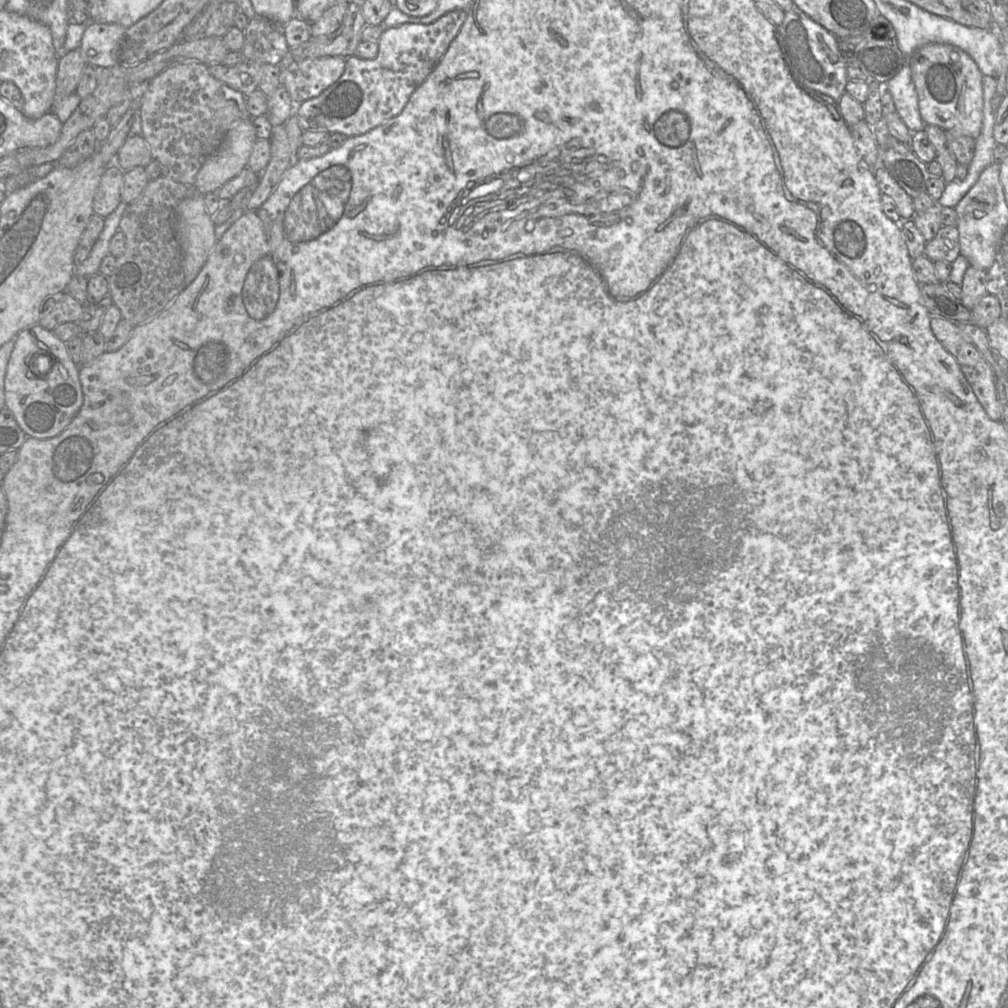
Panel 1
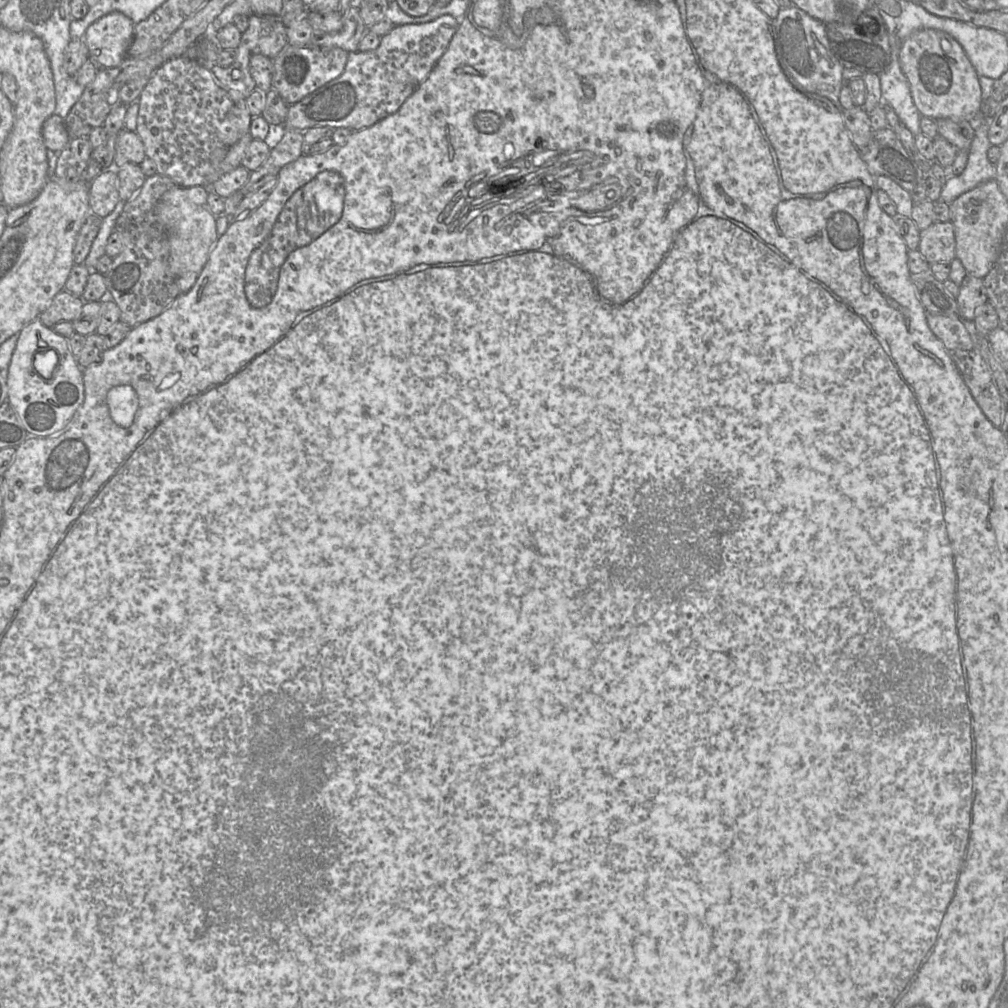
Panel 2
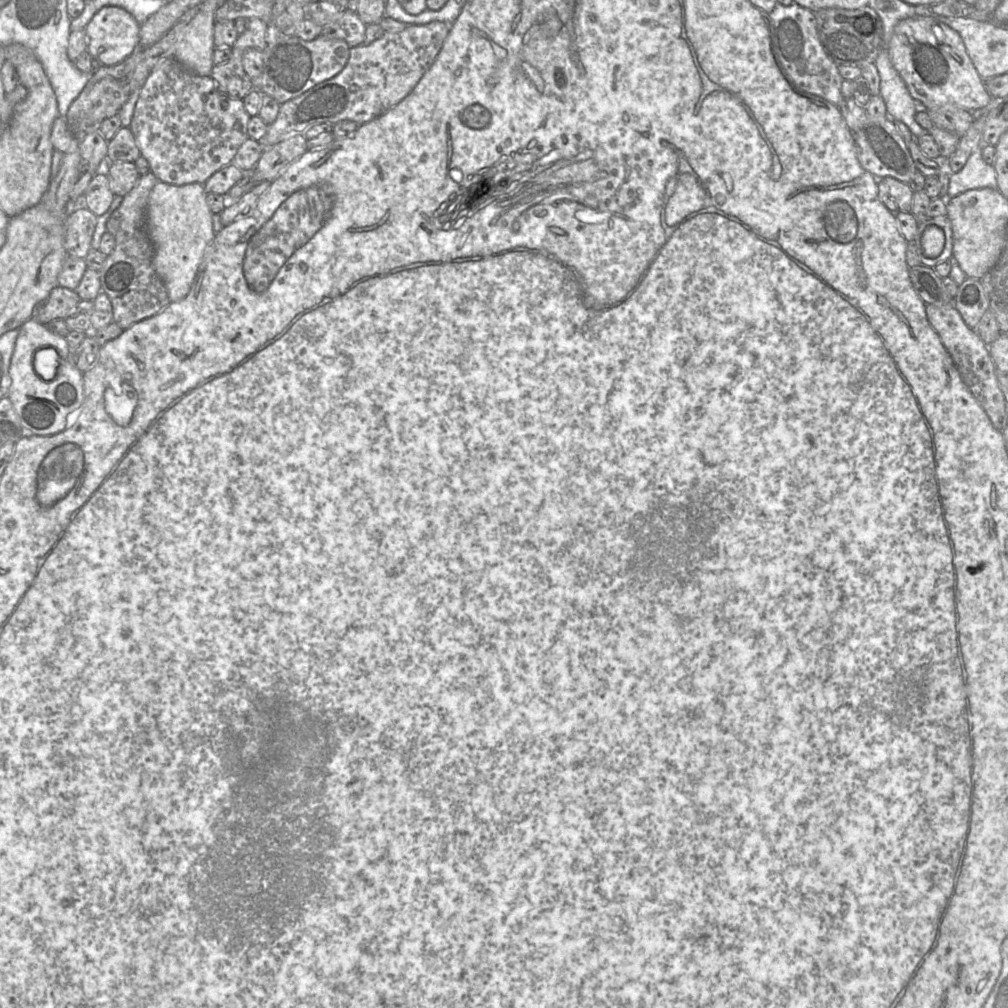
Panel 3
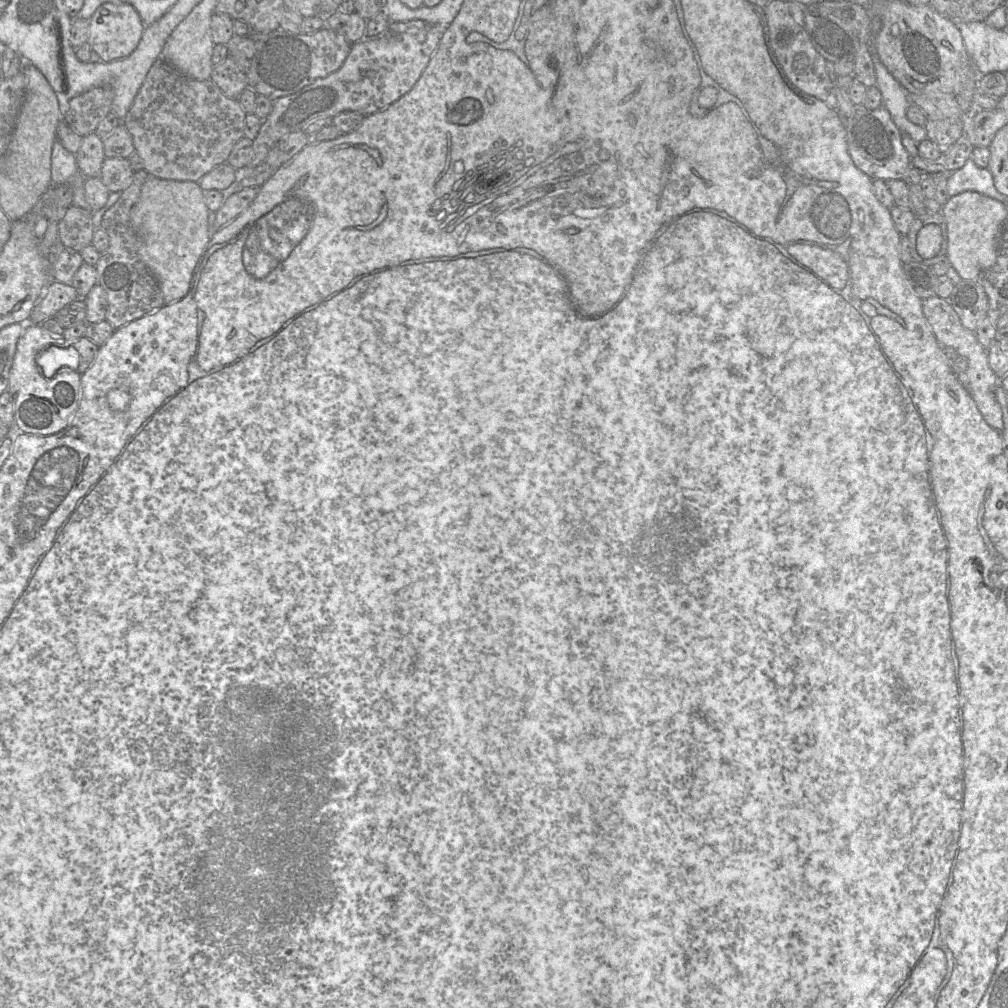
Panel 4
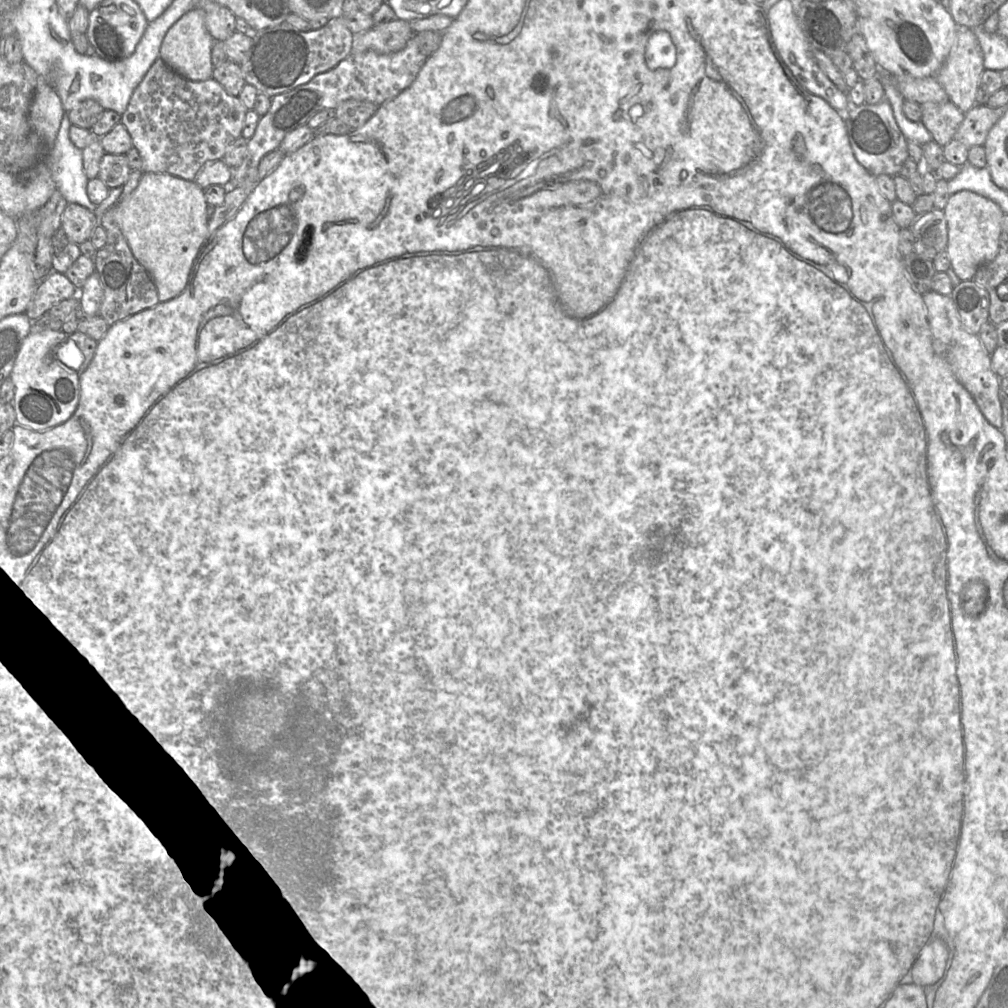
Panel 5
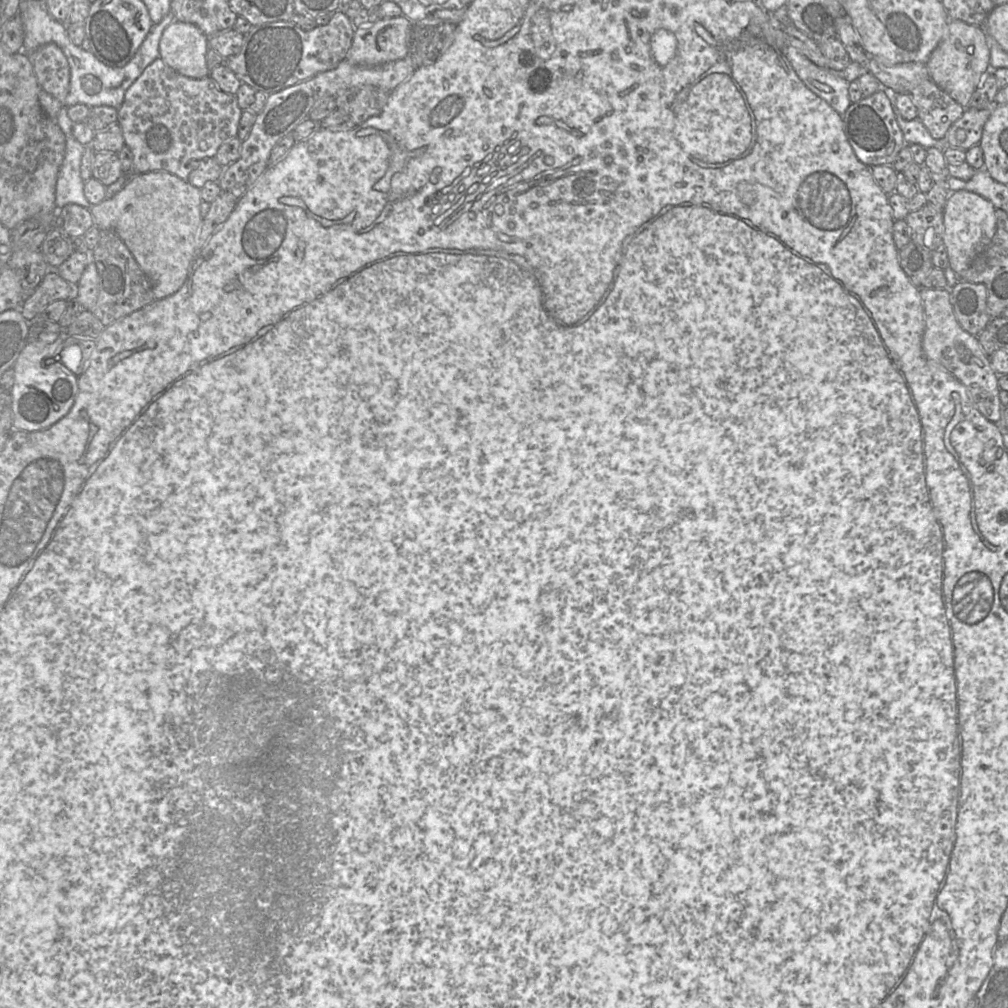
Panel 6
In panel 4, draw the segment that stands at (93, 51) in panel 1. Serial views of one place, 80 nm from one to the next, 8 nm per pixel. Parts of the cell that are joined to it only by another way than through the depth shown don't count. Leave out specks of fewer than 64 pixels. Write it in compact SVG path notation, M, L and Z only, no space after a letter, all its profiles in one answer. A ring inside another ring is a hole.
M127 3L102 4L89 19L87 43L103 62L126 58L138 46L145 25Z

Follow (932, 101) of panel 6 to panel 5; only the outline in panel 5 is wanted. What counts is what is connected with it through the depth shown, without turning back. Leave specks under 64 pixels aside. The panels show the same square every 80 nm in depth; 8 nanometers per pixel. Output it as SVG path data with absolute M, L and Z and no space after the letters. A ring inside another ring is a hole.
M950 100L945 103L925 102L920 107L921 122L933 141L942 147L948 144L964 120L965 113Z

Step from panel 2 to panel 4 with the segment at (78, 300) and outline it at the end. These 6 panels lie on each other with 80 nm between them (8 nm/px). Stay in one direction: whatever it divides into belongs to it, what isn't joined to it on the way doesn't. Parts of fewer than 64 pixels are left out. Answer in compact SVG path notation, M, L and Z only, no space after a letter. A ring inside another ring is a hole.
M50 281L34 306L28 323L41 324L77 298L77 291L71 285Z

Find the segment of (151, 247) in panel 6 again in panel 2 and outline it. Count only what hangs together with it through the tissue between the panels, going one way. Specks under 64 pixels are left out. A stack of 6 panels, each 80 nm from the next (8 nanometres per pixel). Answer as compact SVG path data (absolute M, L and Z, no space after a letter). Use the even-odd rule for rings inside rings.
M173 186L160 197L155 206L155 215L168 238L169 267L179 294L184 294L193 287L218 239L216 216L211 213L207 203L209 191L205 186Z

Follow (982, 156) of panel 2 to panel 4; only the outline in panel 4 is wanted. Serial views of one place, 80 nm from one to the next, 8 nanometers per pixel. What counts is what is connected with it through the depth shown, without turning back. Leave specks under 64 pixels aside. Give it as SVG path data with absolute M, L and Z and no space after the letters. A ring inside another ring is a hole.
M971 158L950 175L947 180L947 190L950 197L964 191L973 191L1003 203L1007 200L1007 196L996 189L990 170L979 167Z

